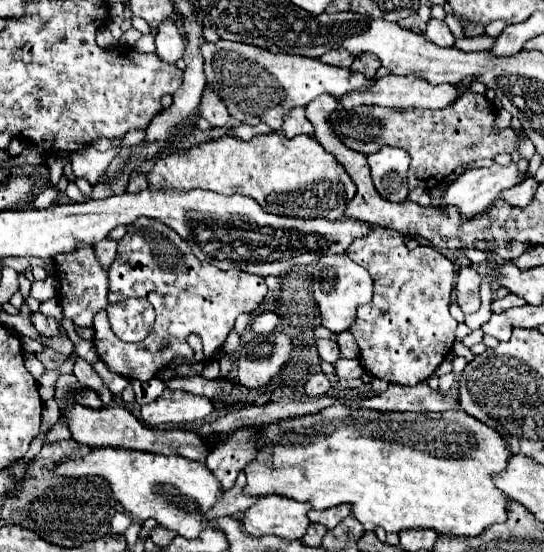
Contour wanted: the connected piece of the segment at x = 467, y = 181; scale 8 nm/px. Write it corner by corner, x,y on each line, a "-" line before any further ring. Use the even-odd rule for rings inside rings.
511,162
509,166
491,166
491,168
469,168
461,178
457,178
455,182
451,182
447,188
445,188
445,194
441,198
441,204
439,208
457,208
459,216
463,216
463,220
471,220
479,214
483,214
483,210
487,210
497,198
499,194
505,190
505,188
511,188
515,184
519,184
525,176
519,176
519,168

